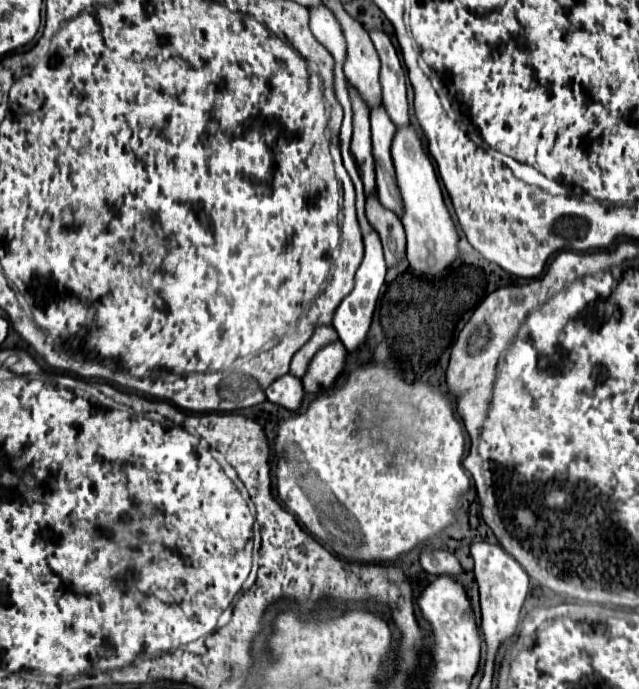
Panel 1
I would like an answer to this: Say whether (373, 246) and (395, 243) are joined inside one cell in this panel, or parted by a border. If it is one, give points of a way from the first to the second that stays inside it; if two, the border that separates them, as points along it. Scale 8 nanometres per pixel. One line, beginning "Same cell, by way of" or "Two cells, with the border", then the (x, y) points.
Two cells, with the border (366, 214), (369, 223), (372, 225), (372, 228), (374, 228), (374, 230), (376, 230), (376, 232), (378, 232), (378, 234), (380, 235), (383, 246)

